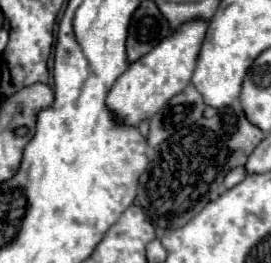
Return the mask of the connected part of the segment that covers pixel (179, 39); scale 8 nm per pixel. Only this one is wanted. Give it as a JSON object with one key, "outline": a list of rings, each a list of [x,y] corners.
{"outline":[[[189,21],[181,25],[173,35],[165,37],[153,51],[149,51],[139,61],[131,63],[127,71],[115,81],[107,95],[107,109],[117,117],[117,121],[137,127],[141,121],[151,119],[173,95],[181,93],[189,83],[199,47],[203,43],[207,21]]]}

